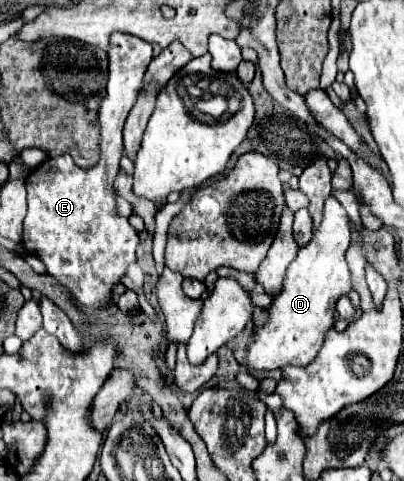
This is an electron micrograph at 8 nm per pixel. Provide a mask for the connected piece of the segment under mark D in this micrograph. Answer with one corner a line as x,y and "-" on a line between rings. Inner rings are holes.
330,196
324,204
324,220
320,228
314,232
314,238
298,250
296,260
286,270
282,290
272,296
272,304
266,308
266,322
252,330
252,342
246,346
248,368
270,370
262,368
264,362
272,362
272,368
282,368
286,364
306,366
316,358
324,334
334,324
336,300
350,292
350,270
346,264
348,246
350,220
340,202

